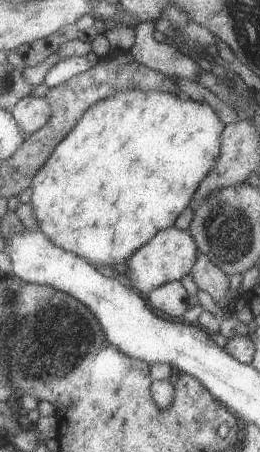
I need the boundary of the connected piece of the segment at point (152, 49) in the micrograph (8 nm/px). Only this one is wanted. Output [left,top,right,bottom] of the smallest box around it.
[130,22,199,82]

